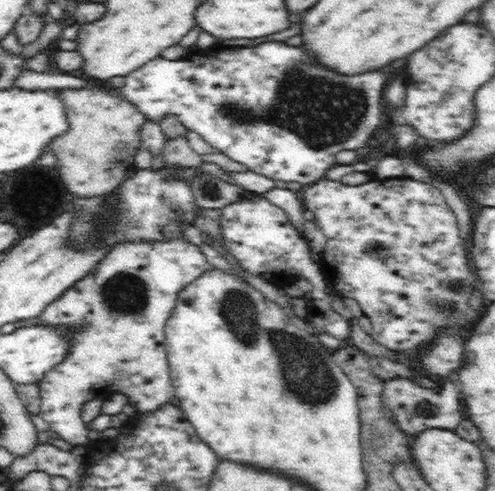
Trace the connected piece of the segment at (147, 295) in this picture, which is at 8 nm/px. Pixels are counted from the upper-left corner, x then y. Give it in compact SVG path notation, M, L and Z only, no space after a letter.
M163 239L162 242L126 242L126 244L116 244L105 257L101 258L100 264L88 276L84 276L81 280L78 280L72 288L69 288L57 300L49 302L45 306L45 309L37 317L34 317L34 326L53 328L53 330L56 330L56 328L69 328L69 333L67 334L67 344L69 345L67 346L64 358L54 368L50 369L48 373L44 374L42 380L37 382L40 395L39 416L48 422L51 430L60 434L61 438L67 440L73 446L90 445L87 439L88 429L81 419L81 408L90 399L107 397L112 393L122 393L127 396L127 404L130 404L133 408L132 419L144 414L150 414L151 411L158 410L160 406L164 406L166 403L175 403L175 388L171 381L165 349L165 324L169 320L169 316L173 313L177 294L181 290L184 290L196 277L200 277L210 266L212 265L198 246L186 240Z

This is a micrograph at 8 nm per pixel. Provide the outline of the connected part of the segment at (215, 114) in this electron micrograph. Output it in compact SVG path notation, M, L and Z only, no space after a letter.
M284 44L226 48L222 58L190 54L190 60L169 60L158 56L130 72L118 92L130 99L148 120L158 120L164 114L176 114L184 126L198 132L214 150L218 149L232 160L246 165L252 172L273 181L309 185L322 179L326 170L334 166L336 152L364 146L370 134L384 120L382 88L388 84L388 78L382 72L346 78L346 75L340 76L324 67L304 62L298 48Z

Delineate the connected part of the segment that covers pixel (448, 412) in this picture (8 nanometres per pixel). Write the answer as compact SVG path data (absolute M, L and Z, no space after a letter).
M397 376L383 379L381 402L392 411L392 418L398 428L412 438L426 427L453 429L464 418L462 397L456 386L445 385L426 388L410 377Z

